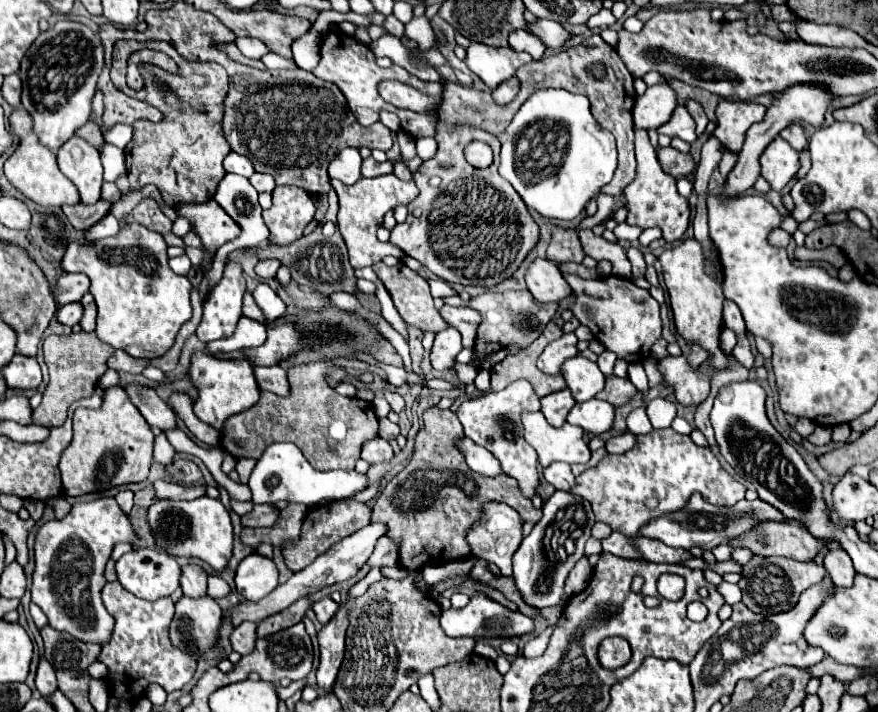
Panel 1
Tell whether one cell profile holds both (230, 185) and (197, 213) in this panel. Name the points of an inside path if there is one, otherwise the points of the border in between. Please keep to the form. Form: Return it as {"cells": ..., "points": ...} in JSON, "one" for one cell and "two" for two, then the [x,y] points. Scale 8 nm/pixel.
{"cells":"two","points":[[213,199],[231,216],[240,228],[239,236],[233,241],[227,242],[222,248],[219,248],[215,255]]}

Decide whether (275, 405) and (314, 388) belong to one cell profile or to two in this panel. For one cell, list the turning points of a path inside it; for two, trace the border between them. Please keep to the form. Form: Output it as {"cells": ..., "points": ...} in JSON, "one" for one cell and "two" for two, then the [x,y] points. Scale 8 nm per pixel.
{"cells":"one","points":[[294,402]]}

